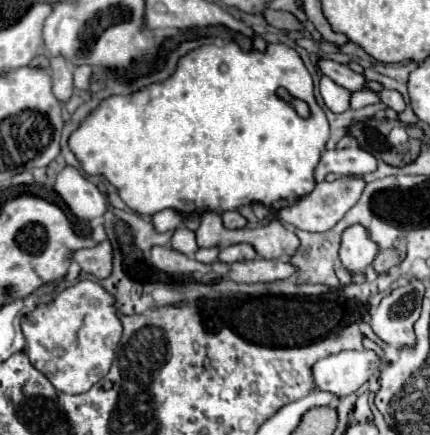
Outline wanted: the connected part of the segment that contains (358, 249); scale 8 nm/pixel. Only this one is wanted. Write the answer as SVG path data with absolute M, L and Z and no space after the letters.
M352 225L344 231L340 261L352 275L366 273L366 269L372 265L376 255L378 255L378 245L370 239L364 227Z

